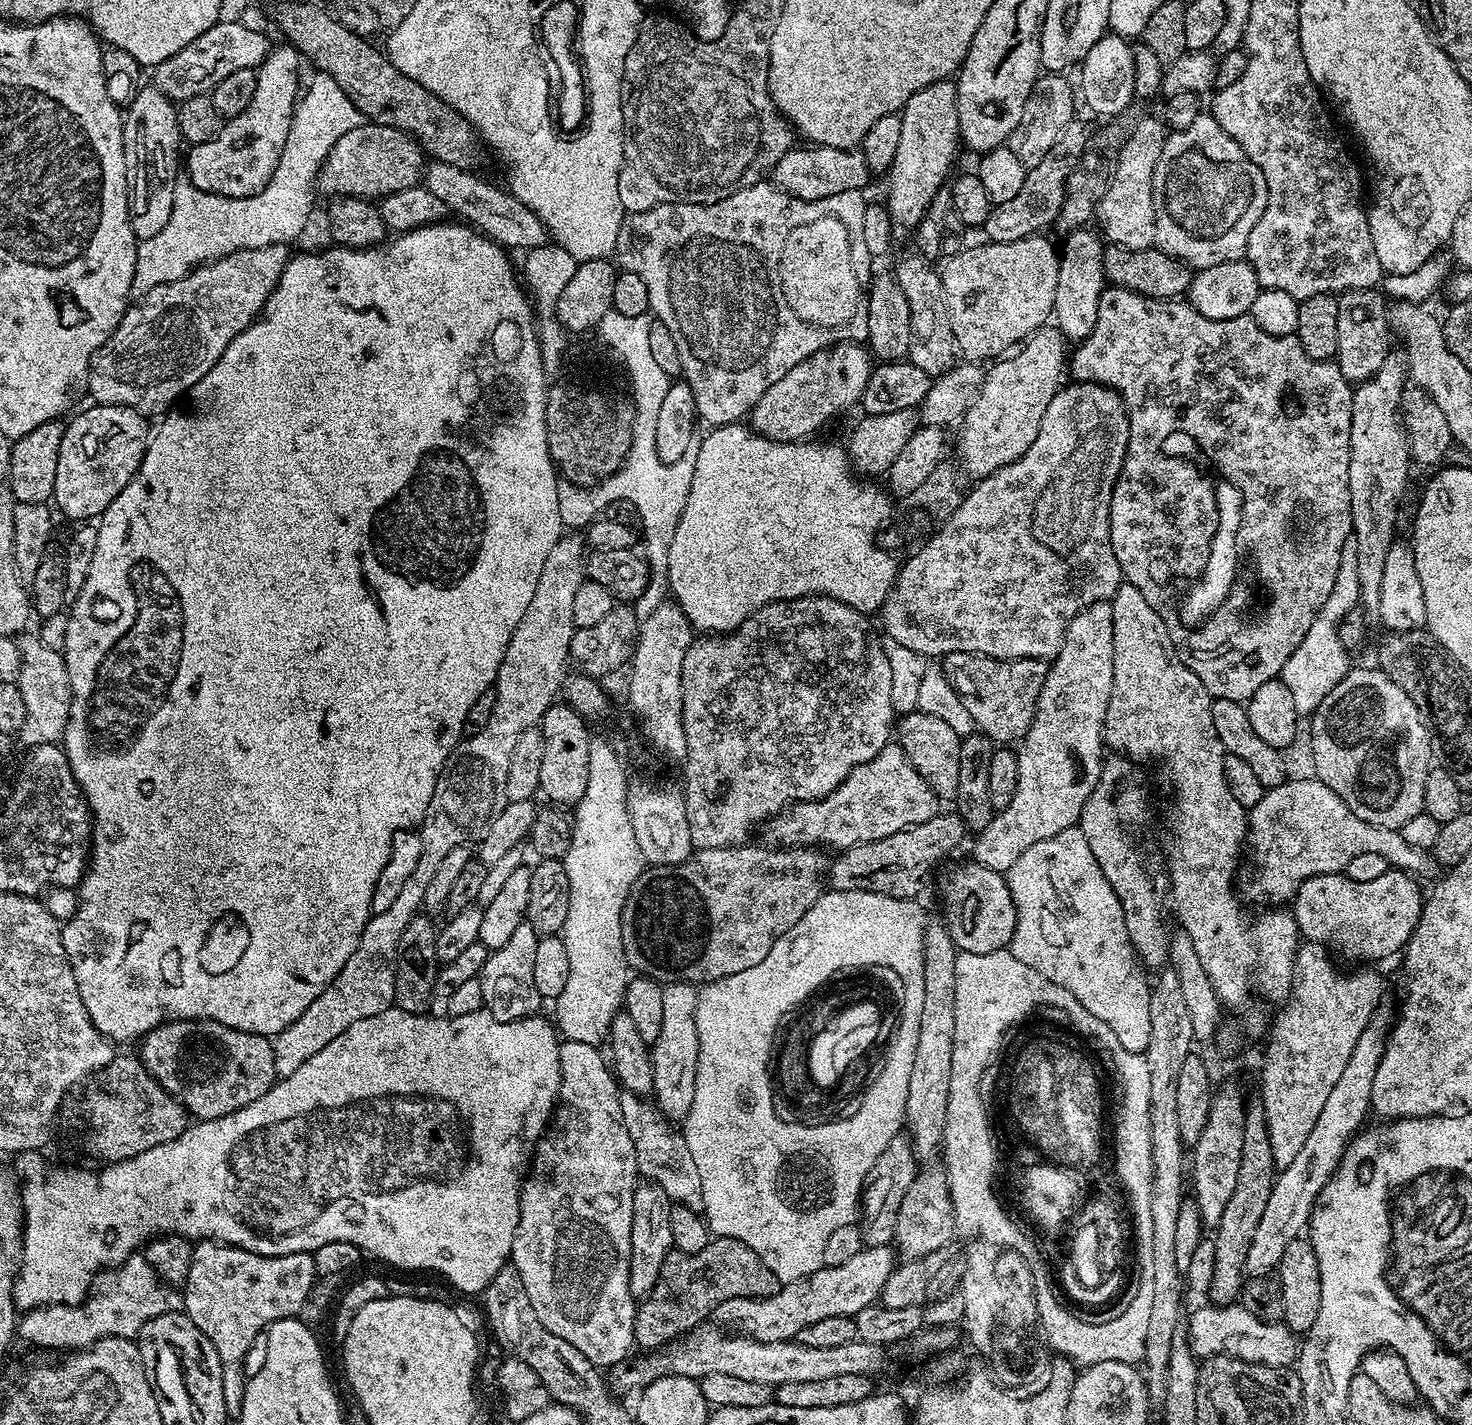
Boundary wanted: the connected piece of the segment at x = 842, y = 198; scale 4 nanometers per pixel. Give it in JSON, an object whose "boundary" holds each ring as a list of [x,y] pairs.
{"boundary":[[[761,182],[713,204],[659,204],[645,212],[625,215],[618,230],[615,259],[621,269],[638,274],[646,282],[651,315],[660,320],[670,334],[674,334],[674,343],[678,345],[678,354],[682,358],[682,376],[694,394],[696,415],[701,421],[705,420],[708,426],[743,421],[758,398],[762,398],[762,394],[766,394],[766,390],[770,390],[778,378],[785,376],[786,370],[794,370],[794,366],[818,350],[831,348],[833,344],[867,341],[868,292],[860,289],[856,272],[856,263],[869,259],[866,242],[862,239],[862,214],[866,207],[864,195],[861,190],[846,190],[846,194],[834,194],[830,198],[803,200],[783,192],[771,182]]]}

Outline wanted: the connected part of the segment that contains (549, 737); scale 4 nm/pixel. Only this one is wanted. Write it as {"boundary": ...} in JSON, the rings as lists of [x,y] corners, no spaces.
{"boundary":[[[557,702],[548,708],[543,716],[540,729],[543,734],[543,754],[540,792],[553,805],[572,808],[586,794],[589,778],[589,742],[591,731],[588,732],[585,717],[577,714],[566,702]]]}

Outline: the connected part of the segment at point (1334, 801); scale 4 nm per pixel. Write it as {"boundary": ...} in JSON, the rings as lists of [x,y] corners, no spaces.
{"boundary":[[[1289,778],[1282,786],[1267,789],[1262,802],[1251,808],[1247,817],[1246,844],[1249,849],[1252,847],[1252,860],[1256,863],[1252,872],[1252,892],[1264,906],[1287,905],[1302,882],[1312,876],[1343,873],[1358,854],[1382,854],[1393,869],[1416,878],[1435,877],[1438,872],[1429,849],[1409,846],[1395,828],[1362,822],[1330,786],[1315,778]]]}

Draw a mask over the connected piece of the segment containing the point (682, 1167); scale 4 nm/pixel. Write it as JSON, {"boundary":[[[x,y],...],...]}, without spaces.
{"boundary":[[[631,1094],[621,1095],[620,1098],[624,1125],[630,1134],[630,1142],[634,1142],[639,1175],[645,1181],[662,1186],[673,1204],[693,1210],[703,1209],[702,1177],[698,1174],[698,1165],[695,1164],[683,1135],[677,1129],[676,1132],[672,1129],[675,1127],[655,1103],[647,1104],[648,1102],[643,1096]]]}

